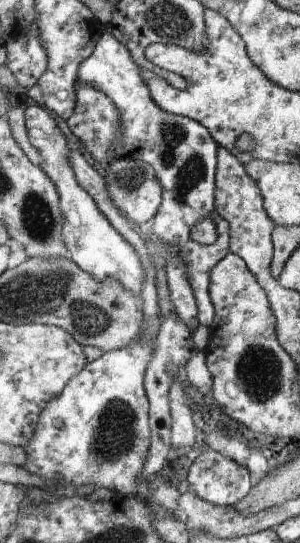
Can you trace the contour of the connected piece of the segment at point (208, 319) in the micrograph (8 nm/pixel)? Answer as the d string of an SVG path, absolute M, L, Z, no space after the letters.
M106 30L99 39L97 49L78 70L77 80L90 84L90 88L106 94L120 114L120 140L116 144L118 157L142 160L154 166L162 184L162 207L155 219L146 227L146 234L159 243L160 250L176 248L188 268L188 280L198 302L201 325L212 328L217 321L210 286L214 268L230 253L228 228L219 234L219 240L210 246L194 242L192 230L204 218L216 213L217 165L219 145L206 126L196 120L170 114L154 102L148 84L144 82L140 66L134 61L128 47Z

